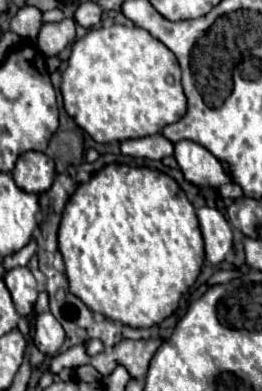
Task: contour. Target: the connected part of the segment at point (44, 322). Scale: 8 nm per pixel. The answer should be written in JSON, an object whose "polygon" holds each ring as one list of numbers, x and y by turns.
{"polygon":[[49,311,39,313,35,319,35,337,33,337,37,349,45,355,53,355,63,345,63,339,65,333,61,329,61,323]]}

